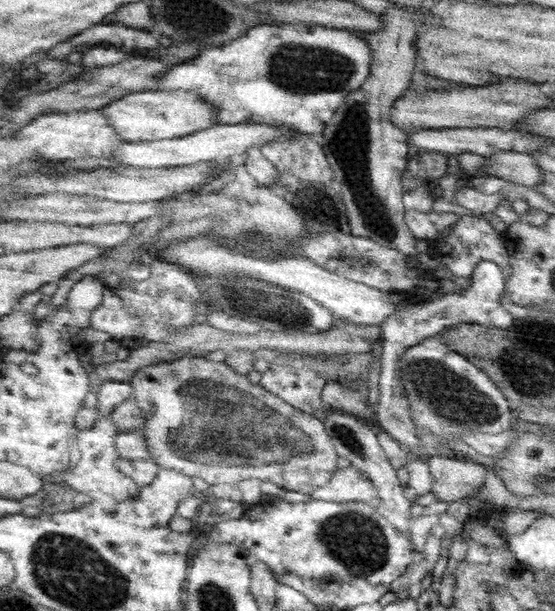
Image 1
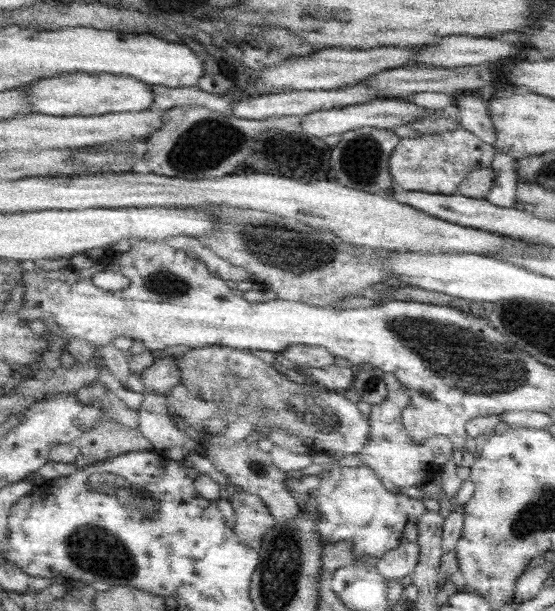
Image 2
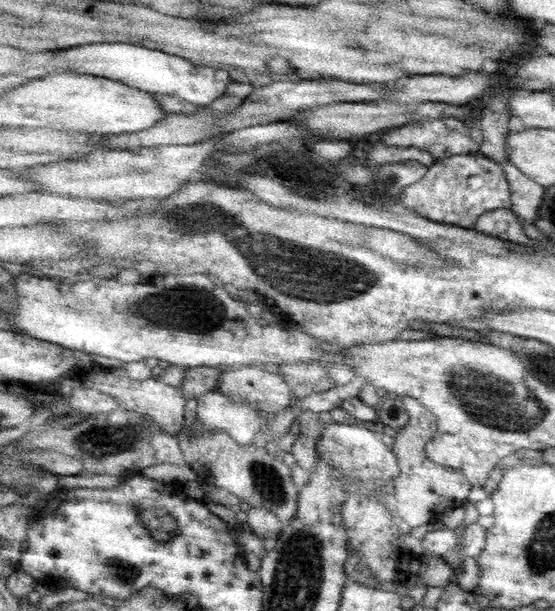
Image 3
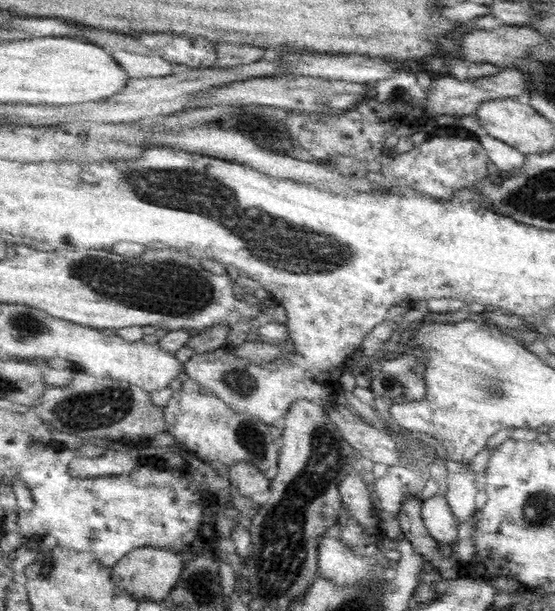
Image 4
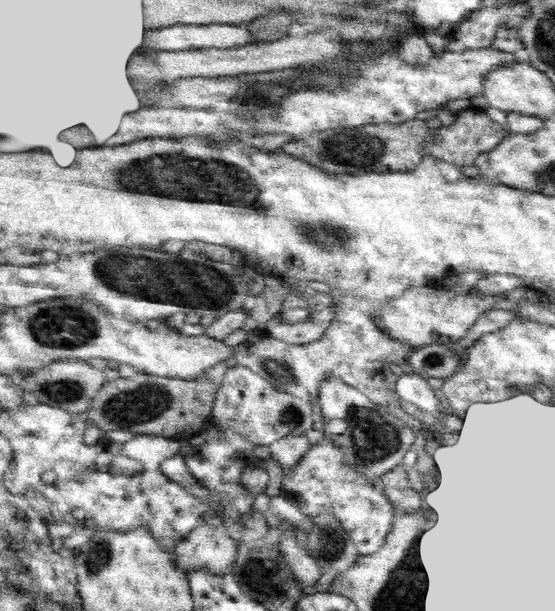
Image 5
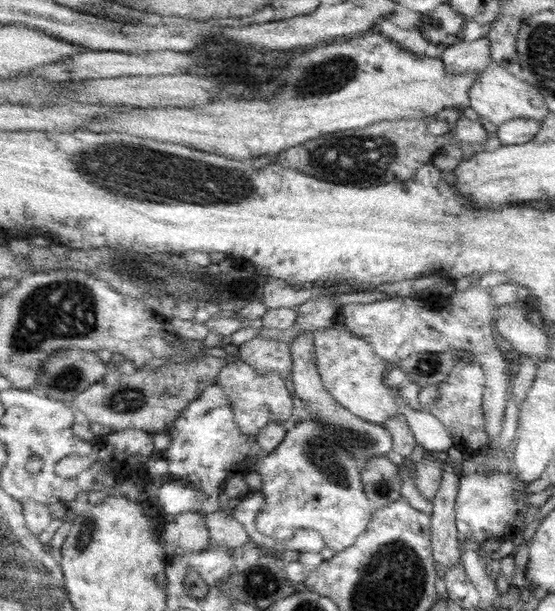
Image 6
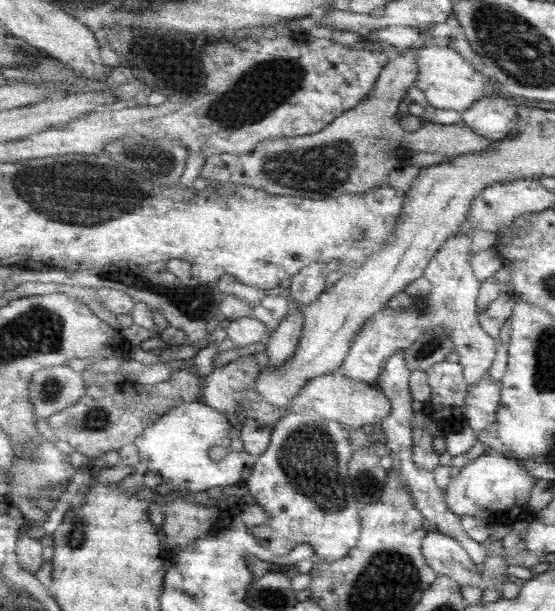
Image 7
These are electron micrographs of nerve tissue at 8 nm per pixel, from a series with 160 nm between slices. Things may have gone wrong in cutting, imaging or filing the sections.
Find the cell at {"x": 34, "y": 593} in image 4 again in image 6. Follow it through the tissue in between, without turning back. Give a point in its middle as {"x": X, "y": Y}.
{"x": 116, "y": 570}

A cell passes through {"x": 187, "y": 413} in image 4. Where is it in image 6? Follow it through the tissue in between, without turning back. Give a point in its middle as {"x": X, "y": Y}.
{"x": 258, "y": 400}

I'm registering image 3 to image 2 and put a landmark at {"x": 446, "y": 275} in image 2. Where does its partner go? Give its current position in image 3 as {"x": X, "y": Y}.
{"x": 468, "y": 309}

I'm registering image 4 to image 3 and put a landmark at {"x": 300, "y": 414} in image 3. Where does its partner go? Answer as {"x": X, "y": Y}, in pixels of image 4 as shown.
{"x": 284, "y": 388}

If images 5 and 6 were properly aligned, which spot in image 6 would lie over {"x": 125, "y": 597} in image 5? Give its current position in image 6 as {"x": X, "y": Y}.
{"x": 101, "y": 594}

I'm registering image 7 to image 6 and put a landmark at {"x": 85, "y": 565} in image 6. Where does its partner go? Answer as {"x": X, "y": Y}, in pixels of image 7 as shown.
{"x": 69, "y": 585}

